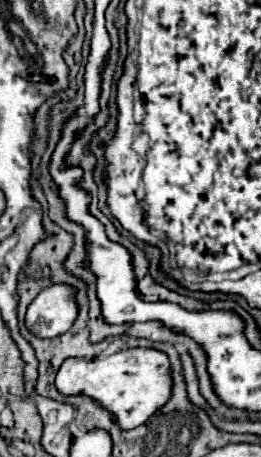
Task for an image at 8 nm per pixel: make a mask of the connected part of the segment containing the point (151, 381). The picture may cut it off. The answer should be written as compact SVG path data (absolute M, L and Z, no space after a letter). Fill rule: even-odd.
M131 348L115 352L105 360L75 360L69 358L57 372L55 388L63 396L85 394L101 404L101 408L113 412L117 424L123 430L141 426L153 412L157 412L171 396L171 368L169 358L153 348Z

